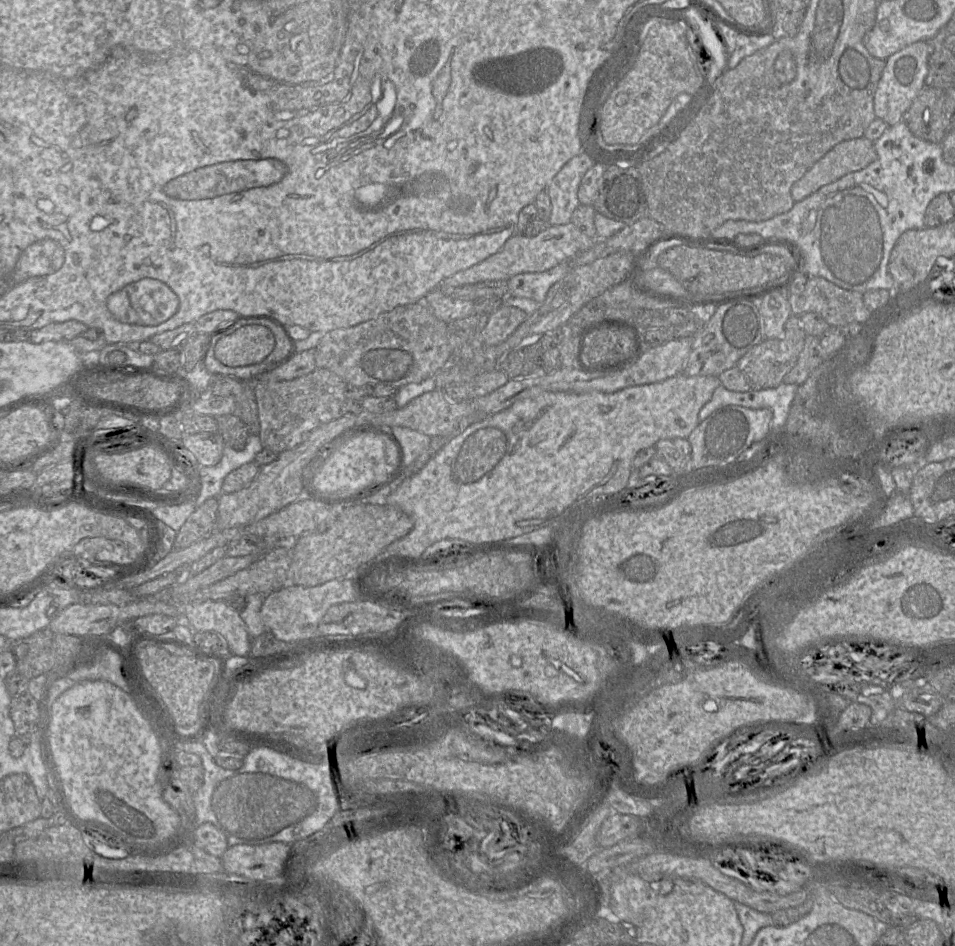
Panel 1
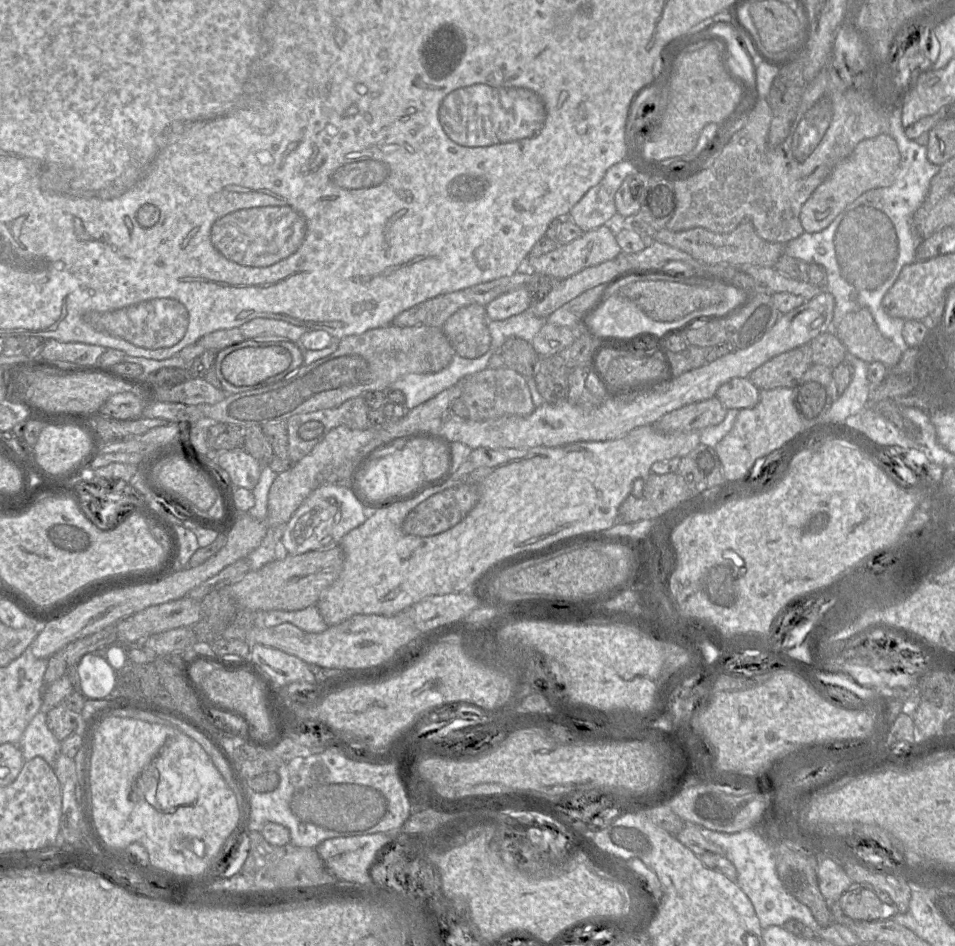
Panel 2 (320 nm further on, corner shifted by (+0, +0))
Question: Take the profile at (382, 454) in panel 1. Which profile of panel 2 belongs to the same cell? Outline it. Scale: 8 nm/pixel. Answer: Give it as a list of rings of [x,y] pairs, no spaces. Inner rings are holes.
[[[414,439],[403,450],[369,465],[359,476],[359,485],[370,499],[387,500],[416,493],[424,485],[450,477],[448,470],[452,460],[452,447],[440,439]]]

